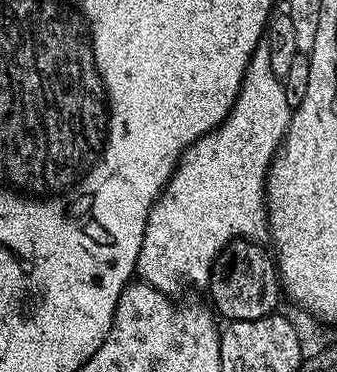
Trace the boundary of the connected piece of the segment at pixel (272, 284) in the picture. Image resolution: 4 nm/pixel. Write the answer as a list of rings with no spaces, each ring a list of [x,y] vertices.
[[[239,239],[230,242],[218,254],[207,285],[209,296],[213,299],[212,307],[218,317],[226,321],[254,320],[274,315],[278,311],[277,303],[281,296],[283,300],[281,278],[274,257],[268,251],[265,253],[261,247],[256,240]]]

